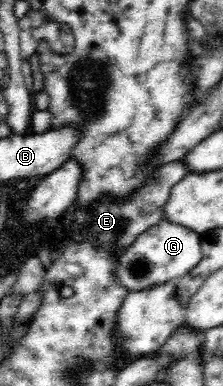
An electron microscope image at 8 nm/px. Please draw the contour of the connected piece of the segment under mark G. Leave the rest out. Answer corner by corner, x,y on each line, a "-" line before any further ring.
163,219
158,225
138,235
136,241
133,241
132,245
129,245
125,252
117,257
118,263
113,269
113,275
118,285
128,292
142,291
154,285
168,283
170,280
186,275
199,264
200,242
200,233

